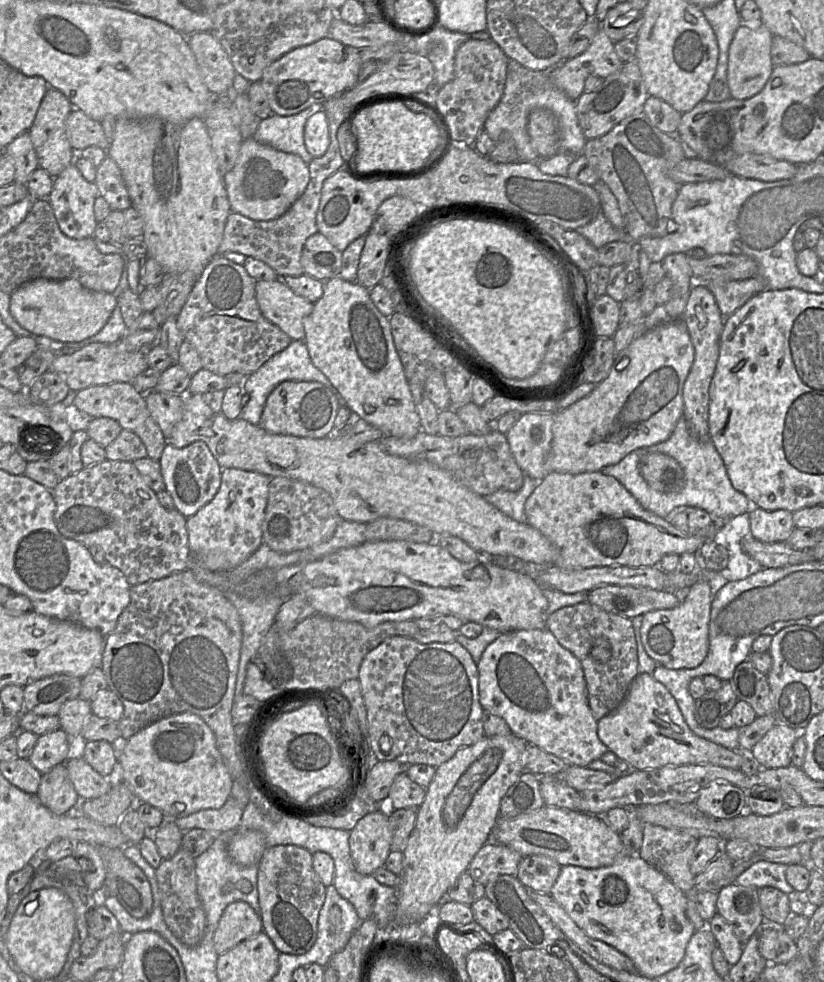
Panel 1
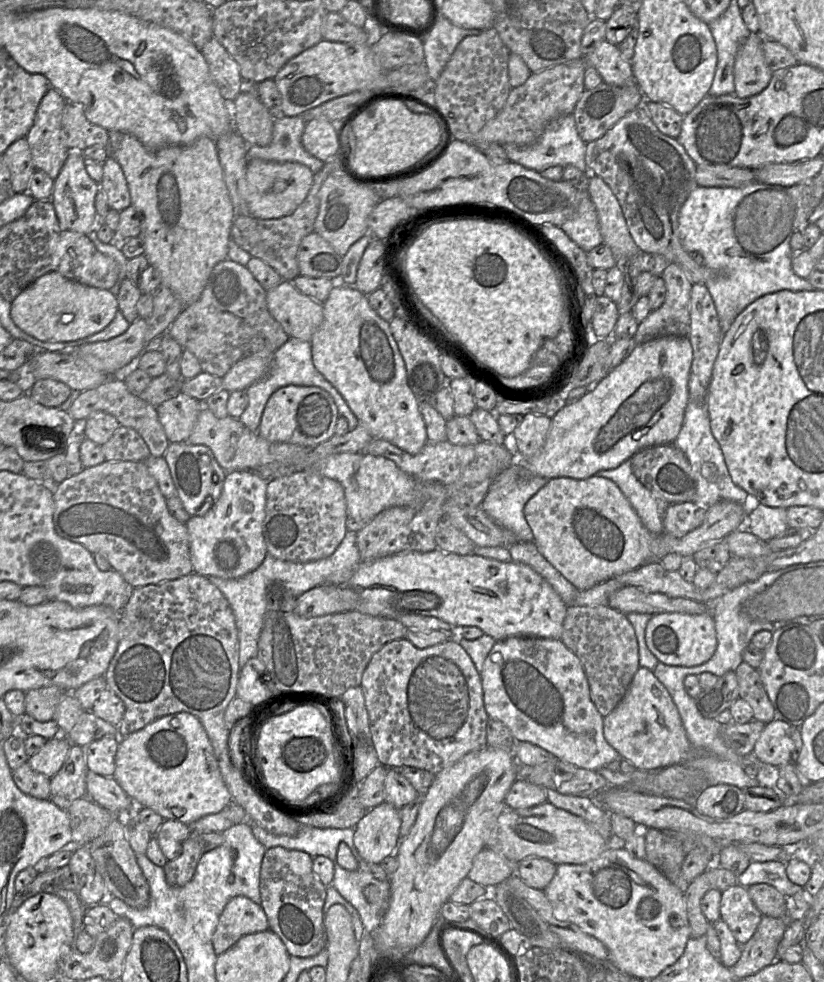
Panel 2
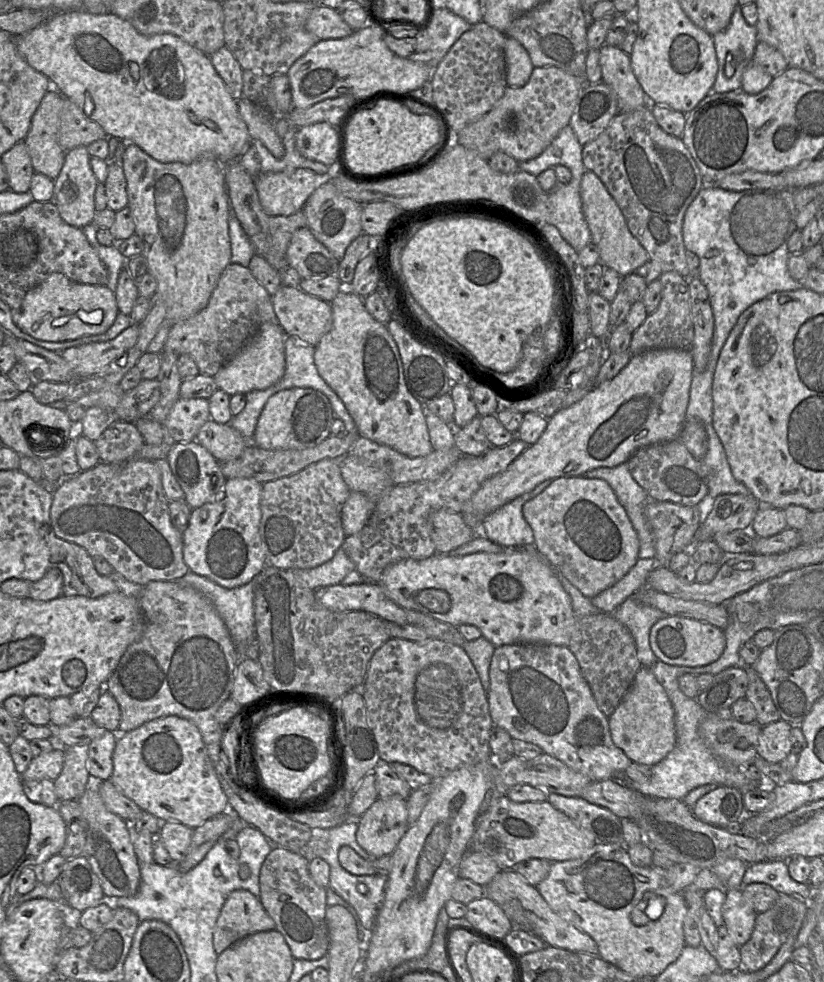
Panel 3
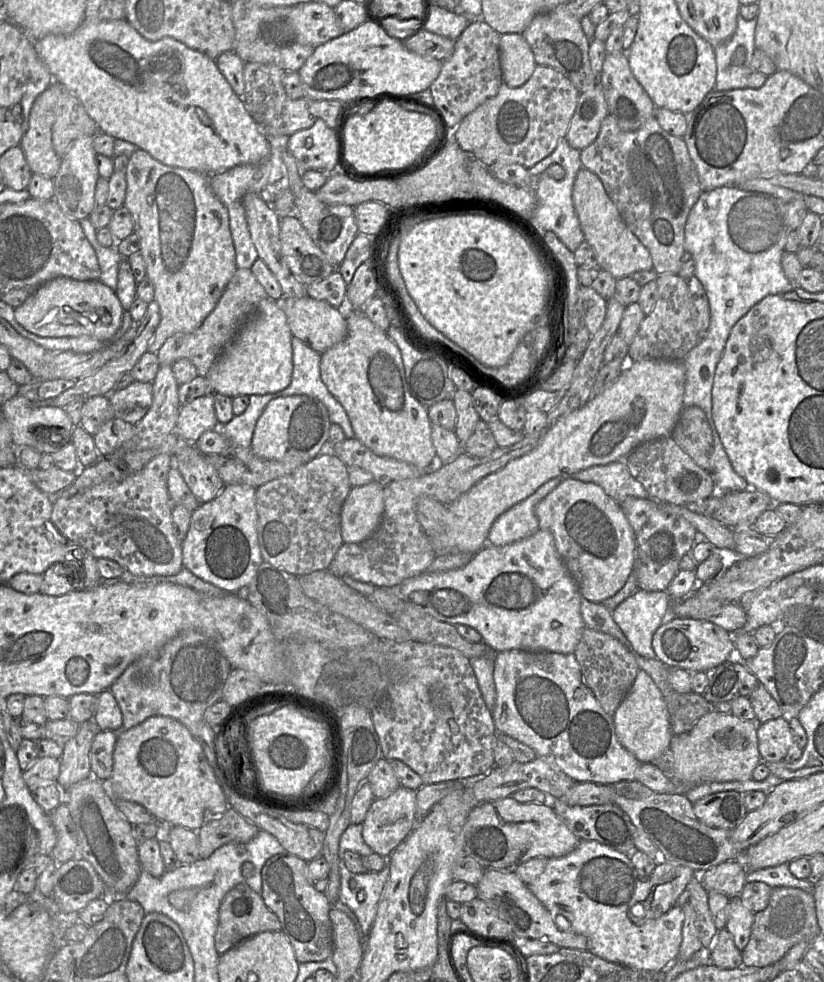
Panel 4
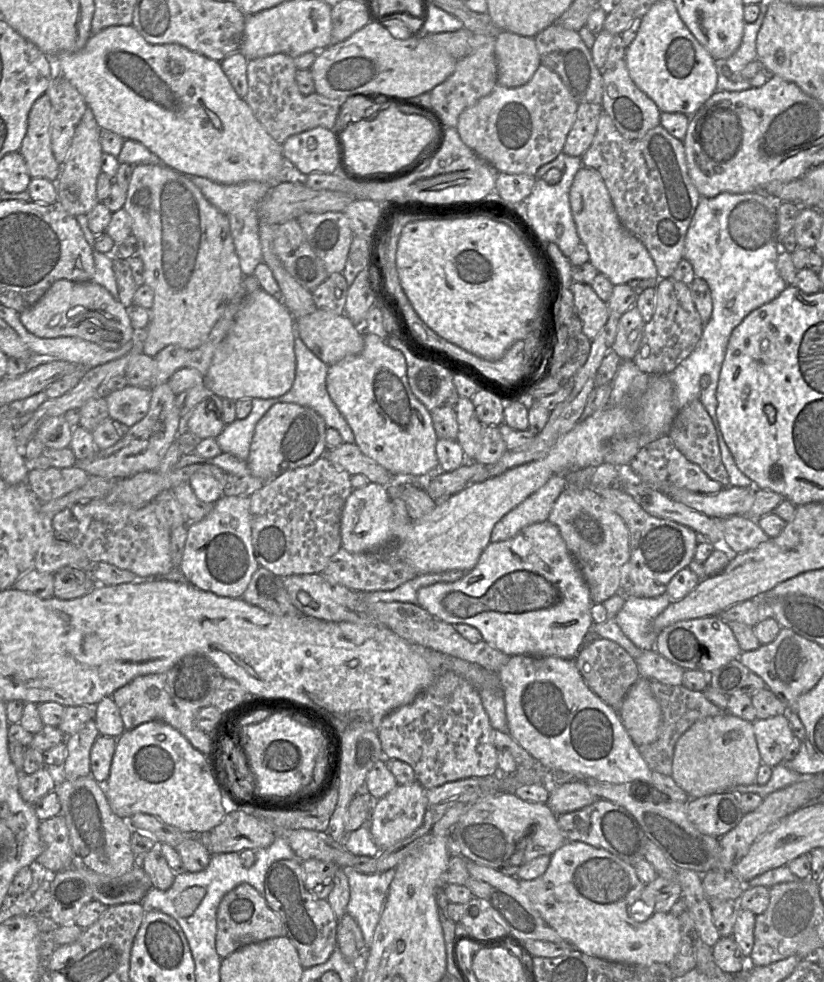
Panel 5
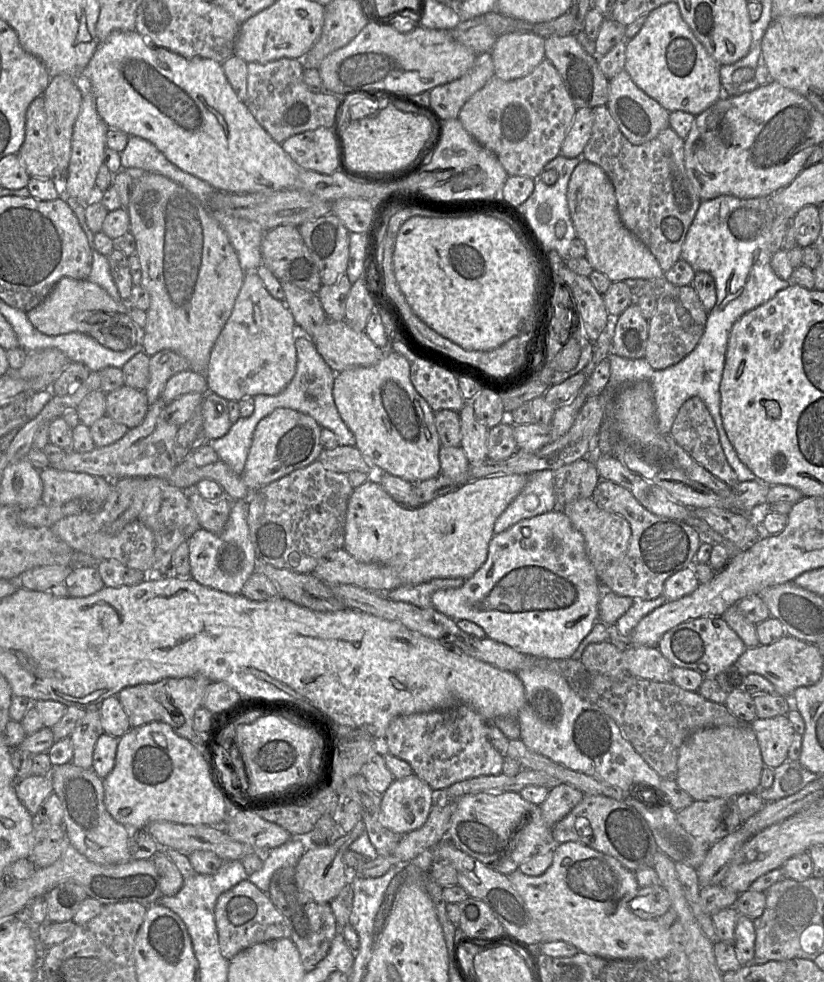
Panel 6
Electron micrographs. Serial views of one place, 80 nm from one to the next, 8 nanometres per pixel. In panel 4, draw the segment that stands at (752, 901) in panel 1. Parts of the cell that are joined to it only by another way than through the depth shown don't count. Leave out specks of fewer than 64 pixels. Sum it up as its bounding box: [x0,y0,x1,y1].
[726,897,754,951]

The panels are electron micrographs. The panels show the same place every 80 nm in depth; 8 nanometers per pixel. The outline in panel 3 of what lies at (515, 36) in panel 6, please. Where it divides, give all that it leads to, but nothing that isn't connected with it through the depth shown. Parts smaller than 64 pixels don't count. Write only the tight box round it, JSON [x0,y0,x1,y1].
[505,37,534,88]

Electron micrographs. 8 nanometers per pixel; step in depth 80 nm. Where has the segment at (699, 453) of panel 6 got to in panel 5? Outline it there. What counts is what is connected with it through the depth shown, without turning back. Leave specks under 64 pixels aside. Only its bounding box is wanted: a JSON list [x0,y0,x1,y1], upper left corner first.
[668,400,729,487]

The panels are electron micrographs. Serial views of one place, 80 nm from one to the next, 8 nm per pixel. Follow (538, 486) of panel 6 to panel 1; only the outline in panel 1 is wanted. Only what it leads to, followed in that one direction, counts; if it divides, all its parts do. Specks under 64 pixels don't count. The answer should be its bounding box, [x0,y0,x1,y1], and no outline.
[485,475,539,523]

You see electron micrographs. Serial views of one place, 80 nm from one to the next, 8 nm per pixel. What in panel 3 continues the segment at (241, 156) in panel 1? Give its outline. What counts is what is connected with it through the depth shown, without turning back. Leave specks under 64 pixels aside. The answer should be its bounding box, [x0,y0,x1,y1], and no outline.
[254,169,321,216]

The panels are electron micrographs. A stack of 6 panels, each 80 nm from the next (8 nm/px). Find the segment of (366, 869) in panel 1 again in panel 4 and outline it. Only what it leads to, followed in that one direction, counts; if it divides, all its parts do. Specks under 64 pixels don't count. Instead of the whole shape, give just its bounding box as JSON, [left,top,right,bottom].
[362,786,416,857]

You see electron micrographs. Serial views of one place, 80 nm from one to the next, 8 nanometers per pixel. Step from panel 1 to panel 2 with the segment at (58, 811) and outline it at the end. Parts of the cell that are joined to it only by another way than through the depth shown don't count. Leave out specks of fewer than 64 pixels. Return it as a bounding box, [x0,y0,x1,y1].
[50,745,86,810]

